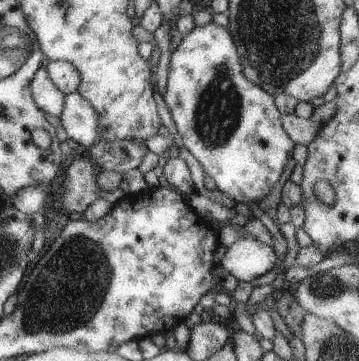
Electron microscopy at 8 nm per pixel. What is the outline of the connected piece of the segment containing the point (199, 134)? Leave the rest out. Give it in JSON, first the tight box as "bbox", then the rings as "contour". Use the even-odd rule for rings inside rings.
{"bbox":[164,22,295,204],"contour":[[[213,22],[204,27],[196,26],[182,39],[176,51],[172,52],[168,89],[164,99],[185,148],[200,162],[205,177],[213,179],[217,189],[229,195],[237,204],[258,204],[280,181],[286,163],[290,155],[293,155],[295,144],[283,129],[275,97],[270,96],[256,83],[252,83],[244,75],[243,69],[236,43],[227,28]]]}

